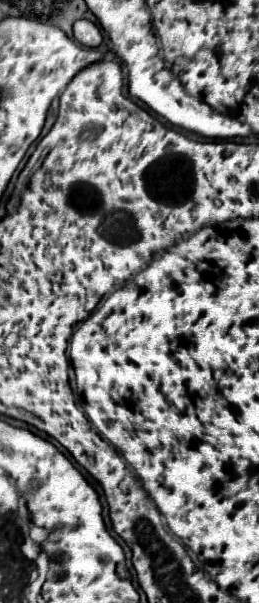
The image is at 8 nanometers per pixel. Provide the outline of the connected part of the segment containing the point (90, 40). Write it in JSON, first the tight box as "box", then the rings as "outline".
{"box":[74,19,102,49],"outline":[[[82,19],[82,21],[76,21],[74,23],[74,39],[80,45],[84,45],[84,47],[96,49],[102,43],[102,33],[100,33],[100,29],[92,21]]]}

